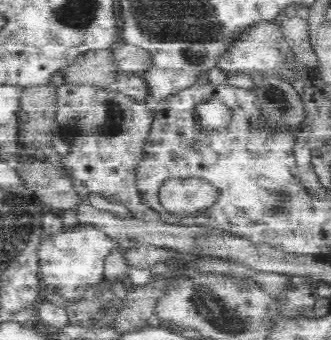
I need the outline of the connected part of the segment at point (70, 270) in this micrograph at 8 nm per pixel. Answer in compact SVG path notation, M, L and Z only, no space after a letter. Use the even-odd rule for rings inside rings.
M70 224L70 230L64 228L62 232L55 235L43 236L40 244L40 266L41 277L47 285L47 290L52 286L58 294L64 294L65 298L83 298L82 294L87 292L84 286L98 283L100 278L104 278L104 260L110 254L112 248L118 244L113 238L107 236L102 228L96 226L80 226L80 224Z

